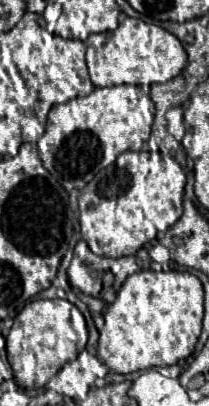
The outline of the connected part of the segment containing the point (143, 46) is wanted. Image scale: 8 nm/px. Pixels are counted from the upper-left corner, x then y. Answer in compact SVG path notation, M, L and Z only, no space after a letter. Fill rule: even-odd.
M125 18L117 30L91 34L85 40L87 68L93 86L117 86L117 84L157 84L169 82L179 76L187 66L187 52L171 32L161 26L147 24L139 18Z

